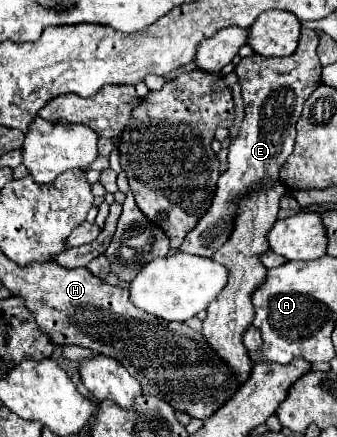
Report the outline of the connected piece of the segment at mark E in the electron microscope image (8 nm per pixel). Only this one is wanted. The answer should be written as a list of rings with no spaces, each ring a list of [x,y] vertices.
[[[302,30],[298,48],[294,54],[286,58],[264,58],[260,54],[252,54],[242,58],[236,66],[238,82],[242,86],[244,98],[244,120],[236,138],[230,140],[228,146],[228,170],[218,180],[218,190],[210,210],[202,216],[196,228],[186,236],[180,252],[196,254],[212,258],[214,252],[230,238],[236,222],[238,200],[246,198],[248,192],[258,190],[260,184],[276,184],[278,172],[294,150],[296,138],[296,122],[302,112],[304,100],[316,90],[320,84],[320,60],[316,56],[318,34],[314,30]]]

